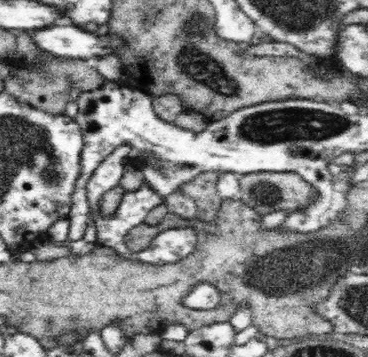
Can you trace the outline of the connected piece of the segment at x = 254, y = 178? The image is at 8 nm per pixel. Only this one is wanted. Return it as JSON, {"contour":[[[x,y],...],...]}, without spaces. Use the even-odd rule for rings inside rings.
{"contour":[[[264,172],[245,175],[239,181],[239,199],[253,207],[262,217],[276,211],[284,210],[290,215],[298,210],[304,210],[312,203],[314,195],[314,188],[294,172]]]}

